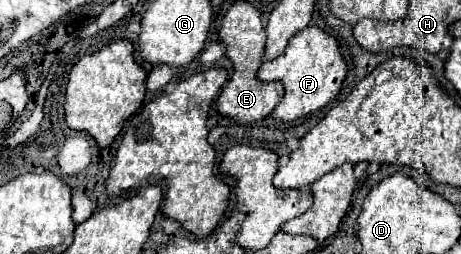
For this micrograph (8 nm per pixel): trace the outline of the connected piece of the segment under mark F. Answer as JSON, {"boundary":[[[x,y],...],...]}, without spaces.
{"boundary":[[[307,26],[305,30],[297,32],[289,40],[281,56],[263,62],[259,68],[261,80],[281,80],[285,86],[285,96],[271,114],[275,120],[283,122],[307,116],[329,104],[339,94],[345,76],[347,76],[347,62],[341,56],[339,40],[331,32],[319,26]]]}

